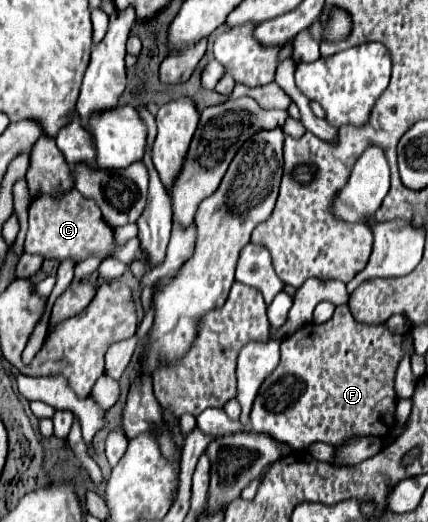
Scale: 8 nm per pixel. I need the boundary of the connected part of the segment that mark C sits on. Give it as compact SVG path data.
M70 191L58 199L54 197L38 197L30 205L30 225L28 225L28 251L26 253L38 253L46 259L58 259L64 261L66 257L72 257L74 261L82 261L88 255L96 253L102 257L116 257L122 263L134 261L138 249L138 239L130 239L124 247L116 249L114 245L114 229L102 221L102 213L98 205L86 197L82 197L78 191Z

